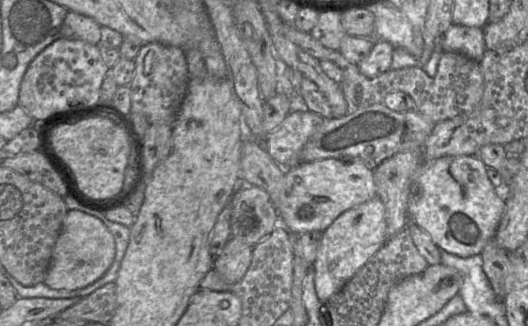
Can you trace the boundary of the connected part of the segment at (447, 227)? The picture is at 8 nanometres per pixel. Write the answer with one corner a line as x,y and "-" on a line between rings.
476,155
444,156
422,162
413,175
408,215
441,249
459,257
480,254
492,239
505,210
505,201

